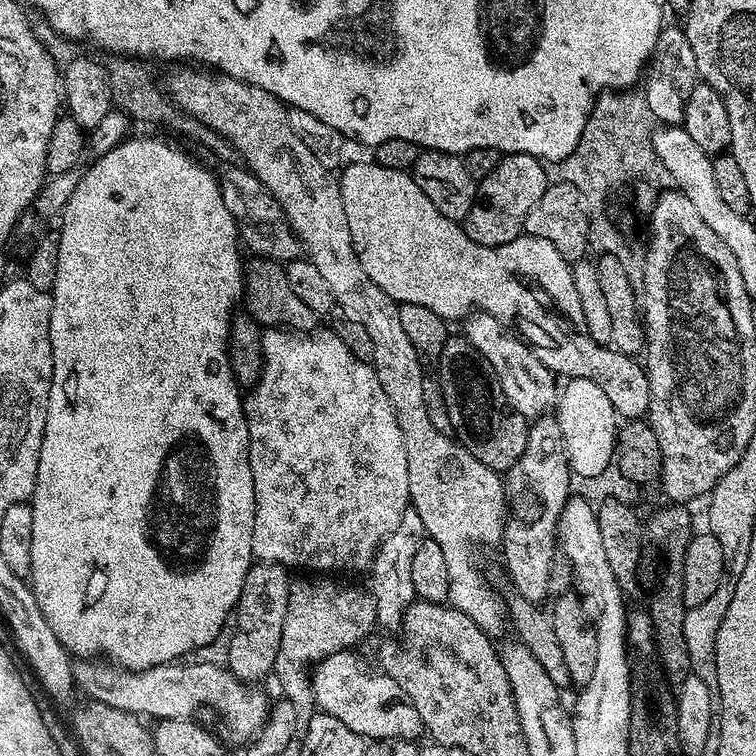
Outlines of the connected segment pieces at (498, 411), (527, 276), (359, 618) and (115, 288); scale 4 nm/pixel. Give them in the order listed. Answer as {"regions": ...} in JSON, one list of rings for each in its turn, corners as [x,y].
{"regions":[[[[449,335],[446,346],[442,346],[438,379],[450,414],[452,436],[467,452],[474,454],[482,466],[501,474],[508,472],[510,466],[522,458],[522,450],[526,450],[529,421],[506,402],[506,394],[502,394],[502,386],[490,362],[478,354],[467,335]]],[[[369,162],[369,164],[347,164],[343,165],[342,171],[344,170],[344,173],[341,174],[340,172],[338,176],[340,193],[342,194],[342,207],[346,210],[346,226],[350,226],[350,238],[354,242],[354,250],[358,254],[358,262],[362,262],[362,270],[366,270],[366,274],[391,300],[400,304],[426,306],[426,310],[434,310],[434,314],[438,314],[445,322],[453,322],[452,320],[460,319],[463,321],[473,314],[493,316],[495,320],[500,321],[501,325],[507,326],[509,329],[517,328],[517,330],[512,330],[515,330],[523,337],[526,343],[534,350],[534,354],[538,354],[540,361],[557,377],[594,382],[594,386],[600,387],[606,393],[606,398],[610,398],[610,406],[614,406],[617,417],[624,420],[639,420],[647,417],[648,407],[650,406],[650,382],[648,381],[645,365],[643,363],[635,364],[638,362],[633,357],[624,356],[613,347],[607,344],[599,344],[594,342],[594,338],[590,338],[590,330],[586,330],[586,317],[582,314],[582,305],[580,305],[578,299],[578,289],[574,286],[572,265],[569,264],[566,258],[562,258],[562,254],[558,254],[558,250],[554,250],[554,246],[550,242],[546,242],[546,238],[525,234],[514,238],[514,242],[506,242],[502,246],[482,246],[467,236],[463,227],[457,221],[446,218],[446,214],[438,214],[434,202],[430,202],[430,198],[426,198],[426,194],[422,194],[418,182],[408,172],[386,170],[386,166],[375,162]]],[[[308,578],[312,580],[291,581],[288,588],[286,617],[283,623],[282,641],[279,643],[278,657],[275,659],[273,675],[282,690],[281,695],[294,707],[297,715],[297,725],[300,733],[309,728],[310,718],[316,711],[316,699],[311,686],[309,668],[330,654],[349,651],[364,639],[377,625],[377,602],[371,591],[364,588],[358,591],[354,586],[346,586],[334,580],[334,578]]],[[[196,159],[196,160],[195,160],[195,161],[194,161],[194,163],[192,163],[192,164],[156,164],[156,163],[155,163],[155,162],[154,162],[154,163],[152,163],[152,164],[99,164],[99,162],[97,162],[97,160],[93,160],[93,161],[91,161],[91,163],[89,163],[89,164],[88,164],[88,165],[87,165],[87,167],[86,167],[86,170],[85,170],[85,176],[84,176],[84,177],[83,177],[83,178],[82,178],[82,180],[81,180],[81,181],[80,181],[80,182],[78,182],[78,186],[76,186],[76,187],[75,187],[75,189],[74,189],[74,194],[72,194],[72,195],[71,195],[71,196],[70,196],[70,198],[69,198],[69,201],[68,201],[68,202],[66,202],[66,204],[65,204],[65,206],[64,206],[64,211],[63,211],[63,213],[62,213],[62,219],[61,219],[61,220],[60,220],[60,221],[59,221],[59,223],[60,223],[60,222],[61,222],[61,224],[60,224],[60,229],[58,229],[58,235],[59,235],[59,237],[60,237],[60,245],[59,245],[59,246],[58,246],[58,278],[54,278],[54,286],[53,286],[53,287],[52,287],[52,291],[51,291],[51,293],[50,293],[50,295],[51,295],[51,297],[52,297],[52,309],[51,309],[51,310],[50,310],[50,346],[51,346],[51,347],[52,347],[52,381],[51,381],[51,382],[50,382],[50,394],[49,394],[49,395],[48,395],[48,405],[47,405],[47,406],[46,406],[46,426],[45,426],[45,427],[44,427],[44,437],[43,437],[43,438],[42,438],[42,450],[41,450],[41,451],[40,451],[40,457],[39,457],[39,458],[38,458],[38,478],[37,478],[37,479],[36,479],[36,489],[35,489],[35,490],[34,490],[34,494],[33,494],[33,495],[32,495],[32,499],[31,499],[31,501],[30,501],[30,503],[31,503],[31,505],[32,505],[32,513],[33,513],[33,514],[34,514],[34,542],[33,542],[33,543],[32,543],[32,549],[31,549],[31,550],[30,550],[30,558],[31,558],[31,559],[32,559],[32,570],[31,570],[31,573],[30,573],[30,585],[31,585],[31,587],[32,587],[32,590],[33,590],[33,593],[34,593],[34,594],[35,594],[35,595],[36,595],[36,598],[37,598],[37,602],[38,602],[38,607],[39,607],[39,609],[40,609],[40,610],[42,610],[42,614],[44,614],[44,615],[45,615],[45,618],[46,618],[46,622],[48,622],[48,623],[49,623],[49,624],[50,624],[50,629],[51,629],[51,630],[54,630],[54,634],[56,634],[56,635],[57,635],[57,636],[58,636],[58,638],[59,638],[59,639],[60,639],[60,640],[61,640],[61,642],[62,642],[62,643],[63,643],[63,644],[64,644],[64,647],[65,647],[65,648],[67,648],[67,650],[68,650],[68,652],[69,652],[69,653],[72,653],[72,654],[75,654],[75,655],[76,655],[76,656],[77,656],[77,657],[80,657],[80,658],[92,658],[92,657],[95,657],[95,656],[96,656],[96,655],[97,655],[97,654],[99,654],[99,655],[100,655],[100,656],[101,656],[101,657],[104,657],[104,658],[107,658],[107,659],[108,659],[108,660],[109,660],[109,661],[111,661],[111,663],[113,663],[113,664],[115,664],[115,665],[117,665],[117,666],[119,666],[119,667],[121,667],[121,668],[129,668],[129,670],[130,670],[130,671],[132,671],[132,672],[141,672],[141,671],[142,671],[142,670],[146,670],[146,669],[147,669],[147,668],[153,668],[153,667],[154,667],[154,666],[158,666],[158,665],[159,665],[159,664],[170,664],[170,663],[173,663],[173,662],[176,662],[176,661],[179,661],[179,660],[180,660],[180,659],[181,659],[181,658],[184,658],[184,657],[187,657],[187,656],[184,656],[184,655],[186,655],[186,654],[187,654],[187,652],[196,652],[196,651],[198,651],[198,650],[199,650],[199,648],[204,648],[204,647],[206,647],[206,646],[207,646],[207,644],[212,644],[212,643],[214,643],[214,642],[215,642],[215,640],[216,640],[216,639],[218,639],[218,638],[219,638],[219,636],[220,636],[220,631],[222,631],[222,630],[223,630],[223,628],[224,628],[224,623],[226,623],[226,622],[227,622],[227,620],[228,620],[228,623],[229,623],[229,620],[230,620],[230,617],[231,617],[231,616],[232,616],[232,615],[233,615],[233,612],[234,612],[234,609],[235,609],[235,608],[236,608],[236,607],[237,607],[237,605],[239,605],[239,602],[240,602],[240,595],[241,595],[241,594],[242,594],[242,582],[246,582],[246,581],[247,581],[247,580],[249,580],[249,578],[250,578],[250,573],[251,573],[251,572],[248,572],[248,571],[250,571],[250,570],[251,570],[251,568],[252,568],[252,564],[253,564],[253,565],[254,565],[254,557],[253,557],[253,555],[252,555],[252,539],[253,539],[253,538],[254,538],[254,514],[255,514],[255,513],[256,513],[256,499],[255,499],[255,498],[254,498],[254,478],[253,478],[253,477],[252,477],[252,471],[251,471],[251,470],[250,470],[250,458],[249,458],[249,457],[248,457],[248,423],[247,423],[247,422],[246,422],[246,414],[245,414],[245,413],[244,413],[244,396],[243,396],[243,395],[242,395],[242,389],[241,389],[241,386],[240,386],[240,383],[238,383],[238,381],[236,381],[236,375],[235,375],[235,374],[234,374],[234,370],[233,370],[233,369],[232,369],[232,359],[230,359],[230,358],[229,358],[229,357],[228,357],[228,349],[229,349],[229,347],[230,347],[230,333],[231,333],[231,330],[232,330],[232,317],[233,317],[233,315],[234,315],[234,313],[235,313],[235,312],[236,312],[236,311],[237,311],[237,308],[238,308],[238,305],[239,305],[239,304],[240,304],[240,303],[241,303],[241,300],[242,300],[242,297],[243,297],[243,295],[244,295],[244,266],[245,266],[245,261],[244,261],[244,260],[243,260],[243,259],[241,259],[241,260],[240,260],[240,252],[241,252],[241,253],[242,253],[242,243],[241,243],[241,239],[240,239],[240,235],[239,235],[239,233],[238,233],[238,232],[237,232],[237,226],[236,226],[236,222],[235,222],[235,220],[234,220],[234,218],[233,218],[233,217],[232,217],[232,216],[231,216],[231,214],[230,214],[230,211],[228,211],[228,210],[226,210],[226,205],[225,205],[225,203],[224,203],[224,201],[223,201],[223,200],[222,200],[222,194],[221,194],[221,193],[220,193],[220,182],[219,182],[219,179],[218,179],[218,176],[217,176],[217,173],[216,173],[216,172],[215,172],[215,171],[213,171],[213,172],[211,172],[211,170],[210,170],[210,169],[208,169],[208,168],[207,168],[207,166],[206,166],[206,165],[204,165],[204,162],[201,162],[201,161],[200,161],[200,160],[199,160],[199,159]]]]}

